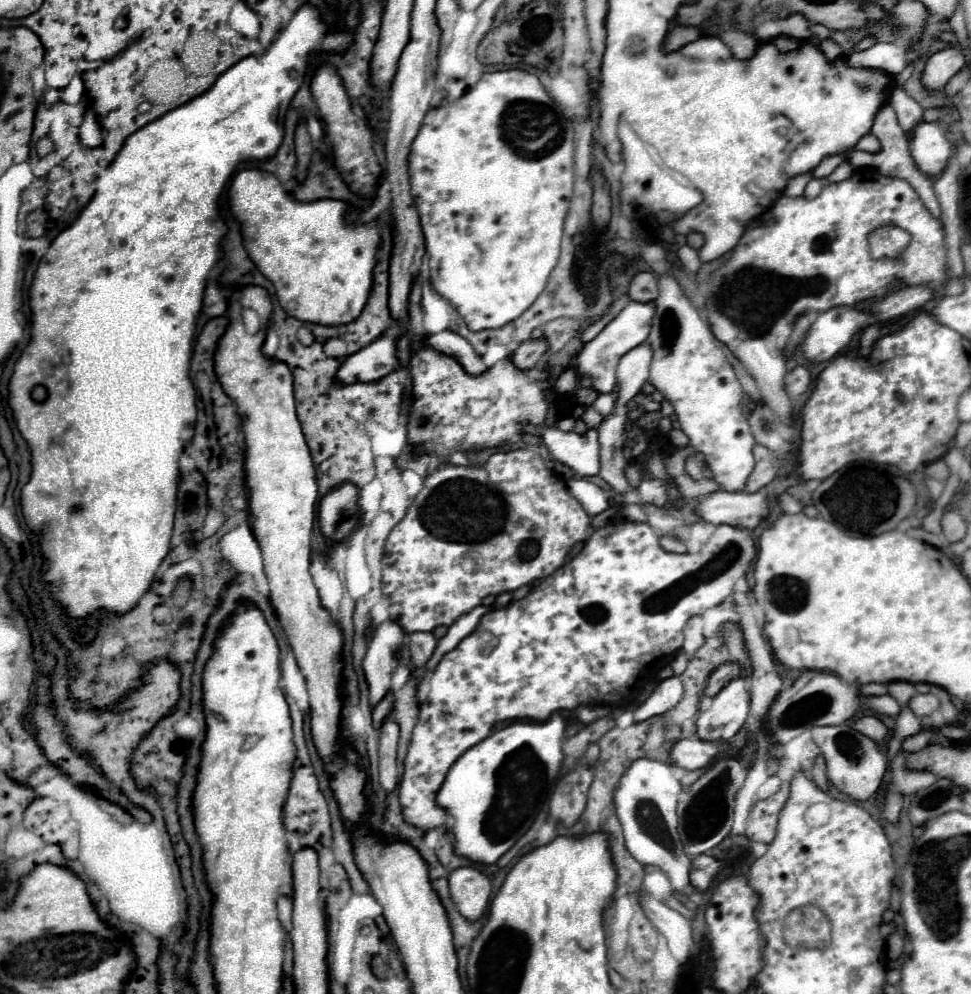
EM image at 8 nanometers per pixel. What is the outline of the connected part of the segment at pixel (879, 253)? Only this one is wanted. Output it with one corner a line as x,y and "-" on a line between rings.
879,226
869,234
869,250
873,258
899,258
909,242
909,232
899,226

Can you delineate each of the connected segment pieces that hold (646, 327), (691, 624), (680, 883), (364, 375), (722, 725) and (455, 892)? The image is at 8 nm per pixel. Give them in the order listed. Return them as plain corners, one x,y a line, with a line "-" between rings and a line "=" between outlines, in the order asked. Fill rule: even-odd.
629,302
617,318
613,318
591,342
583,346
583,350
575,356
573,366
577,368
579,374
589,374
593,380
593,388
601,394
609,394
615,388
615,366
623,354
627,354
631,348
643,344
649,336
651,322
655,314
655,304
653,302
=
693,616
689,618
689,622
685,624
685,644
683,644
683,652
687,656
693,656
695,650
705,642
703,636
703,618
701,616
=
639,758
629,766
625,776
621,778
613,802
623,826
625,846
633,854
633,858
645,866
655,866
663,870
669,876
675,892
691,896
697,894
689,878
693,856
685,854
681,836
677,832
677,802
681,790
683,788
679,780
675,780
675,776
671,774
669,764
651,758
=
381,336
359,352
347,356
337,372
337,380
343,384
351,382
373,382
399,370
397,338
=
745,678
731,680
717,696
711,698
711,706
699,714
697,734
703,740
729,740
745,724
751,708
751,696
747,692
=
461,866
449,874
451,898
467,920
479,920
491,896
491,880
475,866

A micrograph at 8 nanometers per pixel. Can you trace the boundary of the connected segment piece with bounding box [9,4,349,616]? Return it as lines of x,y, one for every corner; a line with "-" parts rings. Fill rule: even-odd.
303,4
303,6
293,14
291,22
275,36
273,44
269,46
269,50
265,50
265,54
243,58
241,62
237,62
237,66
231,66
225,74
221,74
221,76
215,80
215,84
213,84
207,92
203,92
201,96
193,98
191,102
187,102
187,104
183,104
183,106
179,106
179,108
167,112
165,116
157,118
155,122
151,122
151,124
143,126
141,130
137,130
135,134
131,134
131,136
125,140
125,146
121,148
121,152
117,154
117,158
111,162
111,166
97,178
97,190
95,190
95,196
91,198
91,202
85,206
85,210
79,214
79,218
77,218
69,228
65,228
65,230
51,242
47,254
45,254
45,256
41,258
41,262
39,262
39,268
37,268
37,272
35,272
35,280
33,280
31,290
29,290
29,306
31,306
31,322
33,322
33,324
31,324
31,342
29,342
29,346
23,350
21,358
19,358
17,364
15,364
15,374
13,374
11,382
9,382
9,390
11,390
11,394
9,394
9,404
11,404
11,408
13,408
13,416
15,416
15,420
17,420
17,426
19,426
21,434
23,434
23,438
25,438
25,440
29,442
29,446
31,446
31,456
33,456
33,458
31,458
31,462
33,462
31,480
29,480
29,482
23,486
23,490
21,490
23,516
25,516
25,520
27,520
27,524
29,524
31,530
41,530
41,532
43,532
41,550
43,550
43,556
47,558
43,580
47,580
47,582
53,584
53,596
55,596
57,604
65,606
67,612
69,612
71,616
95,614
95,612
101,610
101,608
111,610
111,612
115,612
115,614
123,614
123,612
131,610
131,608
137,604
137,600
149,590
149,584
151,584
153,574
157,572
161,560
163,560
163,558
167,556
167,552
169,552
169,538
171,538
171,530
173,530
175,496
177,496
179,454
181,454
185,442
191,440
191,436
193,436
193,426
195,426
195,416
197,416
197,408
195,408
195,390
193,390
193,384
191,384
191,380
189,380
189,360
191,360
191,346
193,346
193,344
189,344
189,338
193,338
193,328
195,328
197,316
199,316
201,306
203,306
205,280
207,280
211,268
215,266
215,262
219,260
221,242
223,242
223,238
225,238
225,234
227,234
227,224
225,224
225,220
223,220
221,214
219,214
219,198
221,198
221,194
223,194
227,182
231,180
231,176
235,174
235,170
237,170
237,166
239,166
241,162
261,162
261,160
269,160
269,158
273,158
273,156
277,154
277,150
279,150
279,146
281,146
281,142
283,142
283,120
285,120
285,114
287,114
287,110
289,110
289,104
291,104
293,96
297,94
297,90
301,88
301,84
303,84
303,80
305,80
311,54
317,54
317,52
341,54
341,50
345,50
345,42
349,42
349,30
345,30
345,26
343,26
343,30
331,32
331,26
321,18
321,12
319,12
313,4
-
47,360
53,364
53,374
51,374
51,376
41,374
41,366
43,366

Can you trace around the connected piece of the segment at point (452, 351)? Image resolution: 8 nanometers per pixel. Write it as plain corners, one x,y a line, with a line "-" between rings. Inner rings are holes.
445,330
445,332
439,332
439,334
429,334
429,336
423,336
421,342
425,346
431,346
437,352
443,352
443,354
457,358
469,374
481,374
485,370
481,356
477,356
473,346
469,346
469,342
455,332

